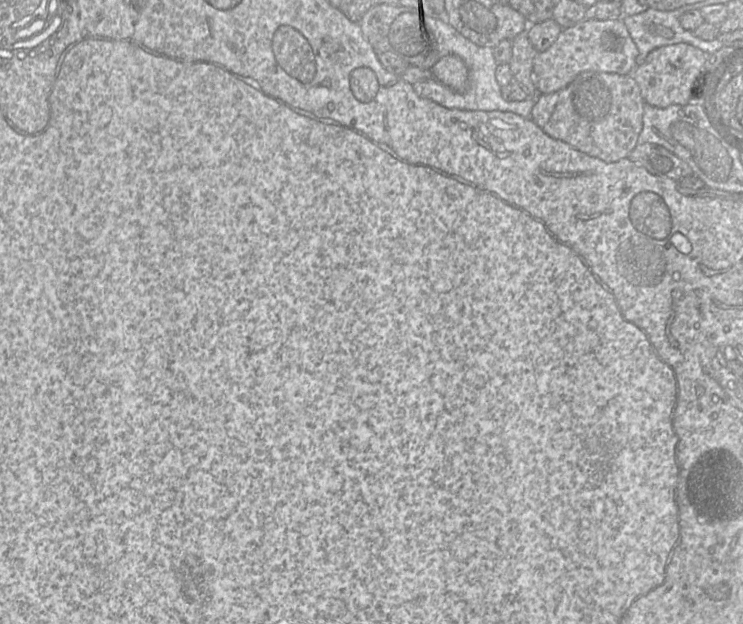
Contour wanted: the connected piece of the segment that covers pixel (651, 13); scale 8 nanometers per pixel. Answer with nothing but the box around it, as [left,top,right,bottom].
[622,7,723,65]

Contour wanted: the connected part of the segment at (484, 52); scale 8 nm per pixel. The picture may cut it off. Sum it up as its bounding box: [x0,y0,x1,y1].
[413,8,536,119]

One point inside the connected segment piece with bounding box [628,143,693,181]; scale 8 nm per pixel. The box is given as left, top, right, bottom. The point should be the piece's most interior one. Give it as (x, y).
(657, 160)

